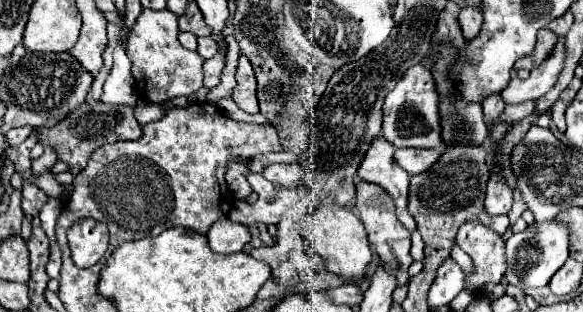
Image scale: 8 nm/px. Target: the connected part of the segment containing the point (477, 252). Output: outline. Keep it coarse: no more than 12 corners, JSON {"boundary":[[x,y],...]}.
{"boundary":[[479,221],[457,233],[473,259],[467,289],[479,295],[505,273],[503,237]]}

